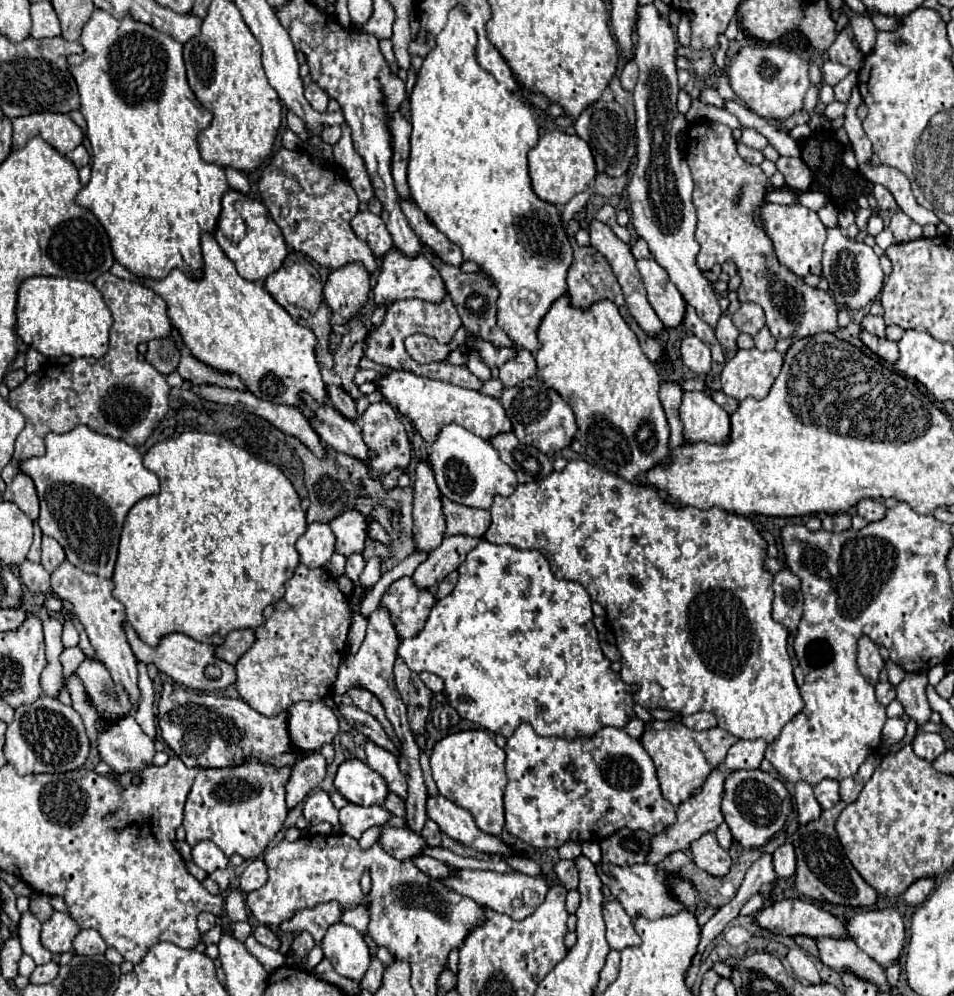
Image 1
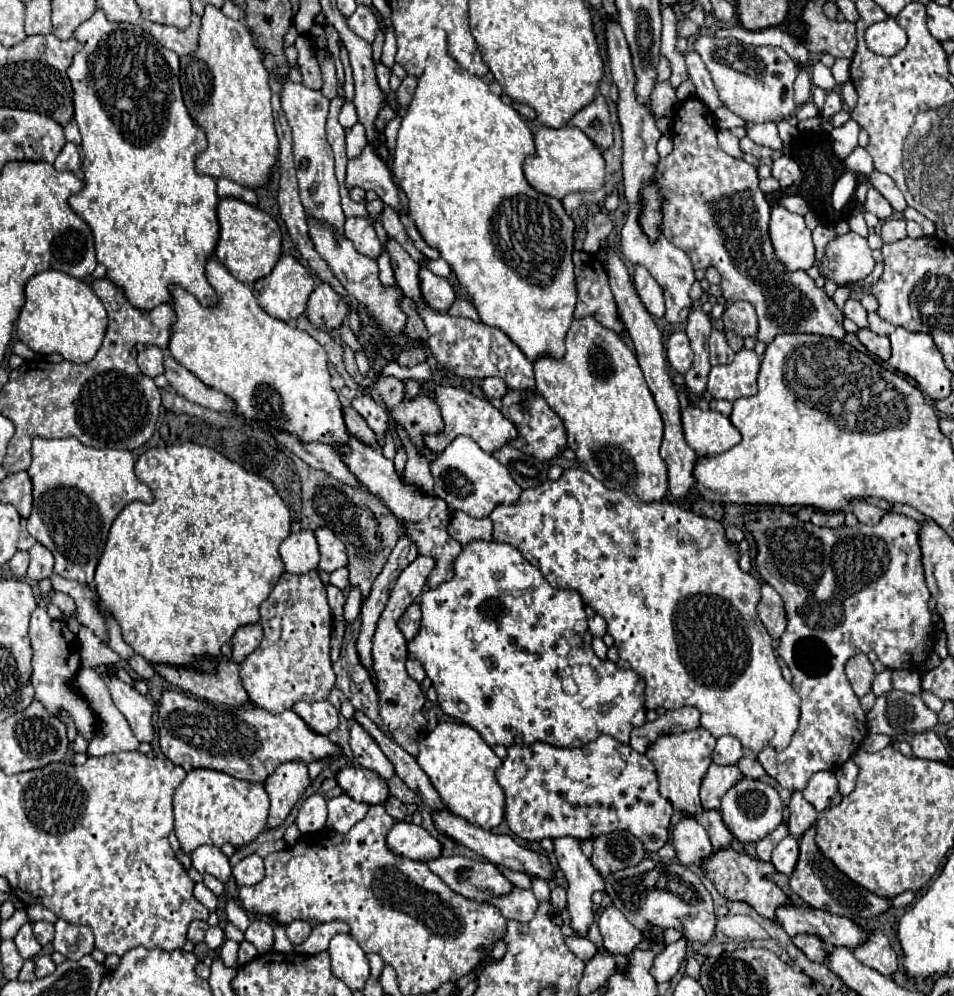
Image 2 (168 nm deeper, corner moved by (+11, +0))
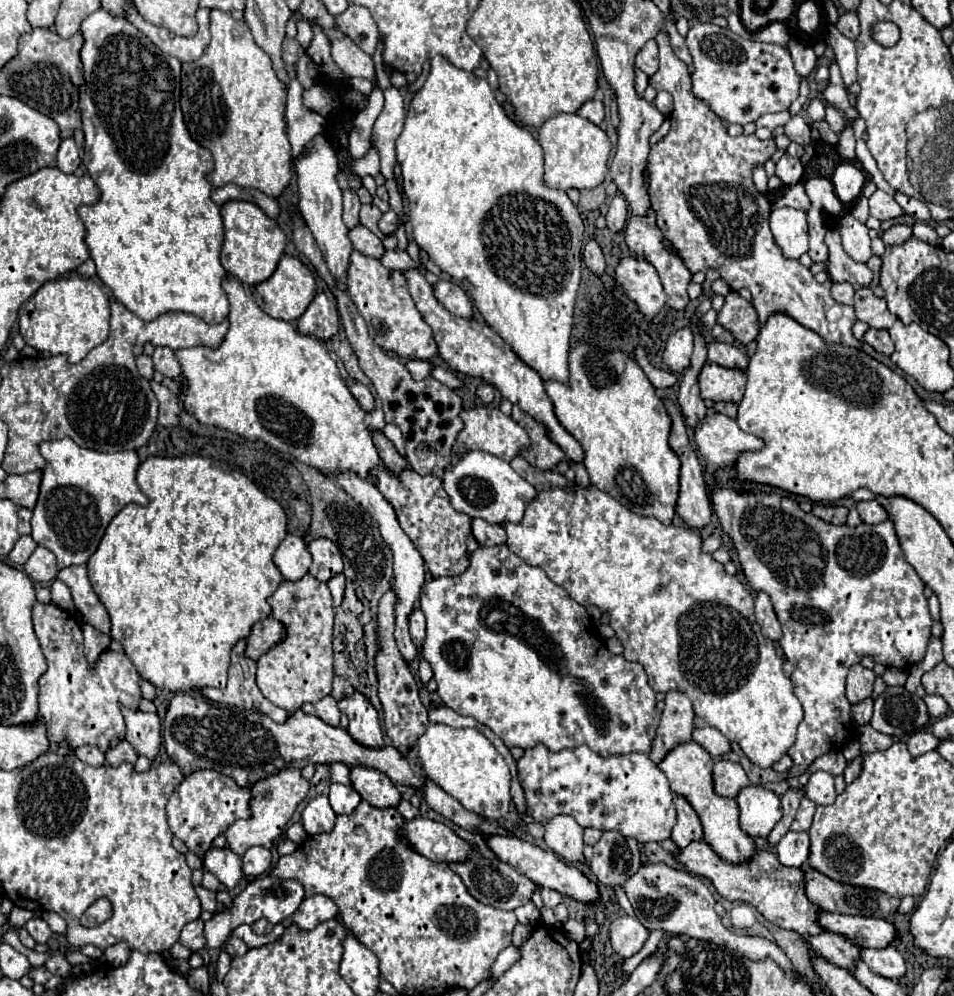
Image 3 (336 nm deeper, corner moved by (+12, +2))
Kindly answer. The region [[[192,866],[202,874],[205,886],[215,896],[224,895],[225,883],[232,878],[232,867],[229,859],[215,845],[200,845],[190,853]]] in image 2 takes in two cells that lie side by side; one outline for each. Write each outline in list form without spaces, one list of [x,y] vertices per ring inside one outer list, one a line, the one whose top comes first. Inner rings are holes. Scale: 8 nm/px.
[[[200,845],[190,853],[192,866],[200,874],[210,873],[220,881],[227,883],[232,878],[229,859],[215,845]]]
[[[204,873],[202,874],[203,880],[205,886],[207,886],[208,889],[210,889],[215,896],[222,896],[224,895],[224,889],[225,889],[225,883],[224,881],[220,881],[217,879],[217,877],[214,877],[214,875],[210,875],[210,873]]]

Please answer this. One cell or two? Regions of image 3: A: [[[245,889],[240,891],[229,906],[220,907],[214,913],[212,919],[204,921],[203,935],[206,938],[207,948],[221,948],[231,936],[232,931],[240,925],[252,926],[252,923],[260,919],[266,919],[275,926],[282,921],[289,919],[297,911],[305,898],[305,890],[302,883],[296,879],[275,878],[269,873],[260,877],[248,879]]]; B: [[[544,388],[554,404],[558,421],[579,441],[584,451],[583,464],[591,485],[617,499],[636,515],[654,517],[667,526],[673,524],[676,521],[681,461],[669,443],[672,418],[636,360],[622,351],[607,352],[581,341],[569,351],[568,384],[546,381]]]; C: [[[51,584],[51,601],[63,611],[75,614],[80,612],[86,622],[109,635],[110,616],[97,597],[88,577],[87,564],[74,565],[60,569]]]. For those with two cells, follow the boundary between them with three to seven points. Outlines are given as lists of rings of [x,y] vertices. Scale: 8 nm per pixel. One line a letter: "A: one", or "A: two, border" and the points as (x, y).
A: one
B: one
C: two, border (57, 578), (69, 589), (75, 609)

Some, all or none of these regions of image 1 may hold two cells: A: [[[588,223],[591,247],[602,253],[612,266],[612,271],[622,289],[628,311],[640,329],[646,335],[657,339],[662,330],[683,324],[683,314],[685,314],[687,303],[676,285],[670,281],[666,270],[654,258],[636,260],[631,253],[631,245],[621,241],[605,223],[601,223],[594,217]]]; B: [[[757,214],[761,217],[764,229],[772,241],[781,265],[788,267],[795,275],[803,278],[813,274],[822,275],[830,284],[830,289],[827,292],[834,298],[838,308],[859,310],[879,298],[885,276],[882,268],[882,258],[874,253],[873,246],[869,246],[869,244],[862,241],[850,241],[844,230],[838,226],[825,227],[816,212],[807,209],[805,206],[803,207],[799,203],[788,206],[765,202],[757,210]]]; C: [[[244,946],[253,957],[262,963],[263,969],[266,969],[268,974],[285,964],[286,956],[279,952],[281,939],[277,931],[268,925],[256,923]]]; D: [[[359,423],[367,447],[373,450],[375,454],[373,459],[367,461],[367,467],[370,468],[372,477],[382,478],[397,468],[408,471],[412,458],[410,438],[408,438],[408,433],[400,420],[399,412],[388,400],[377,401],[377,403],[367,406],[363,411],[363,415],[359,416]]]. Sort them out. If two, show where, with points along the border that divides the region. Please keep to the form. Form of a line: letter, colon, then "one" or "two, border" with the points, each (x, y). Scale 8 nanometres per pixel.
A: two, border (637, 260), (635, 266), (641, 276), (647, 301), (665, 328)
B: two, border (827, 228), (826, 238), (822, 245), (821, 274)
C: two, border (252, 933), (259, 942), (268, 948), (278, 951)
D: one

